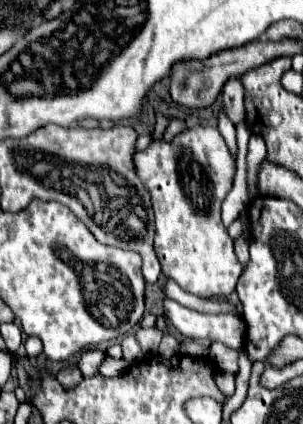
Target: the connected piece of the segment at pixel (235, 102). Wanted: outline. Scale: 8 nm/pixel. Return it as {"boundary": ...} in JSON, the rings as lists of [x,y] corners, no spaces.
{"boundary":[[[232,78],[226,82],[226,86],[222,88],[222,104],[224,104],[226,116],[234,124],[244,122],[244,90],[240,84],[240,78]]]}

